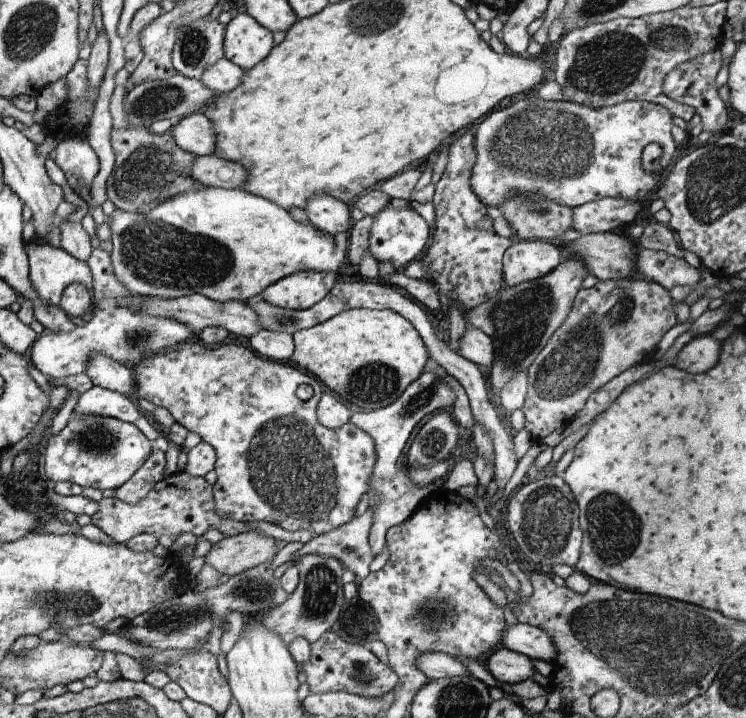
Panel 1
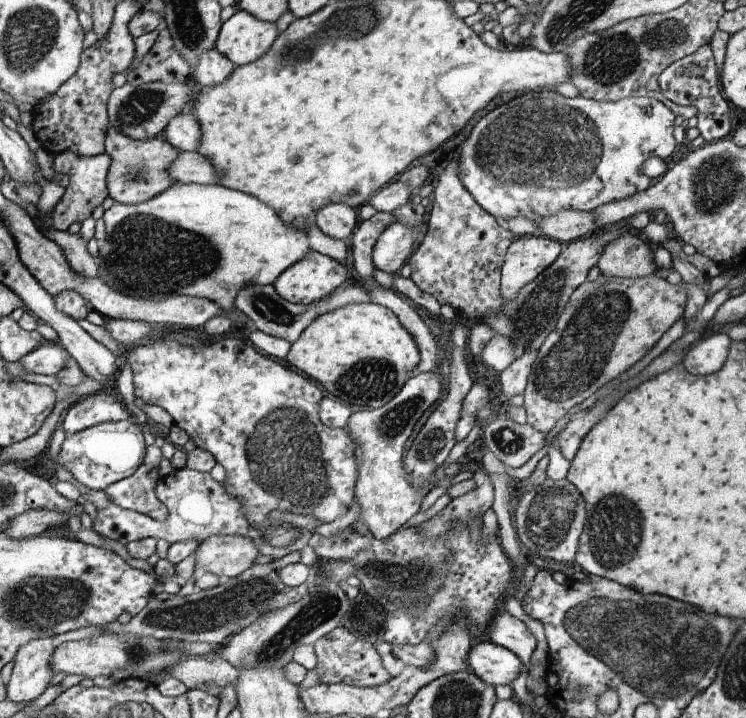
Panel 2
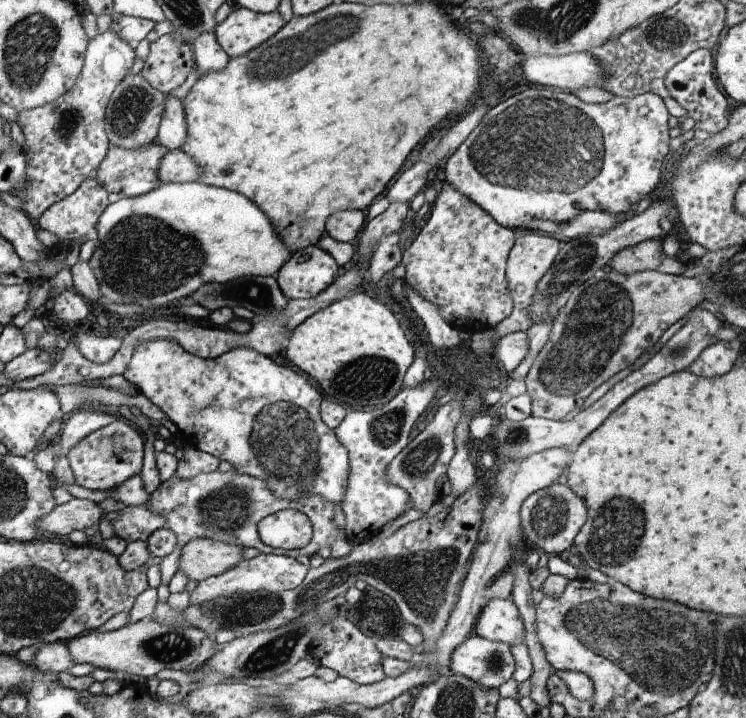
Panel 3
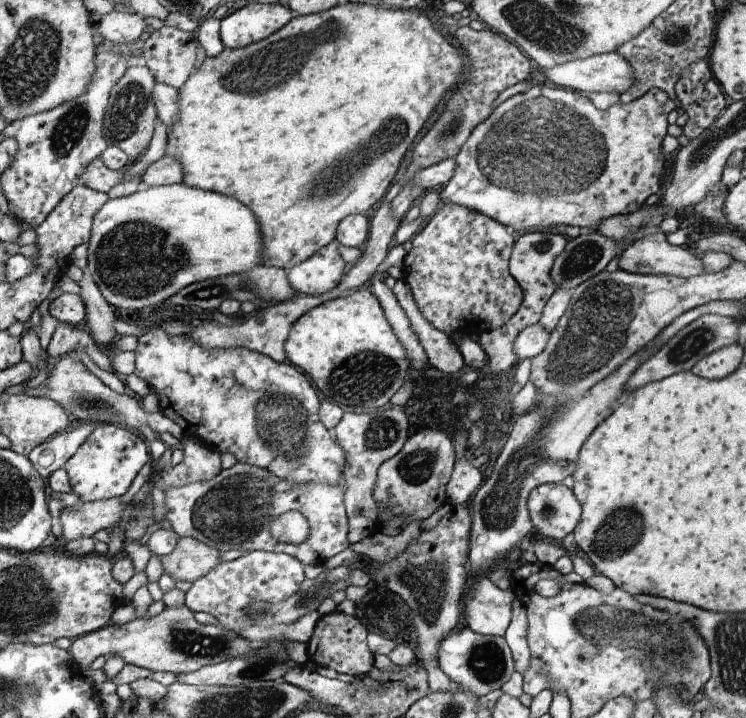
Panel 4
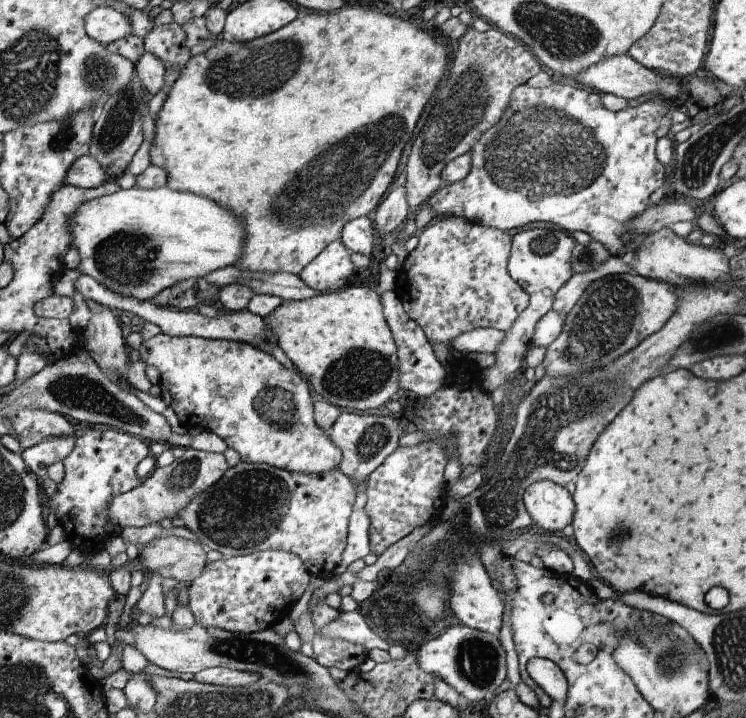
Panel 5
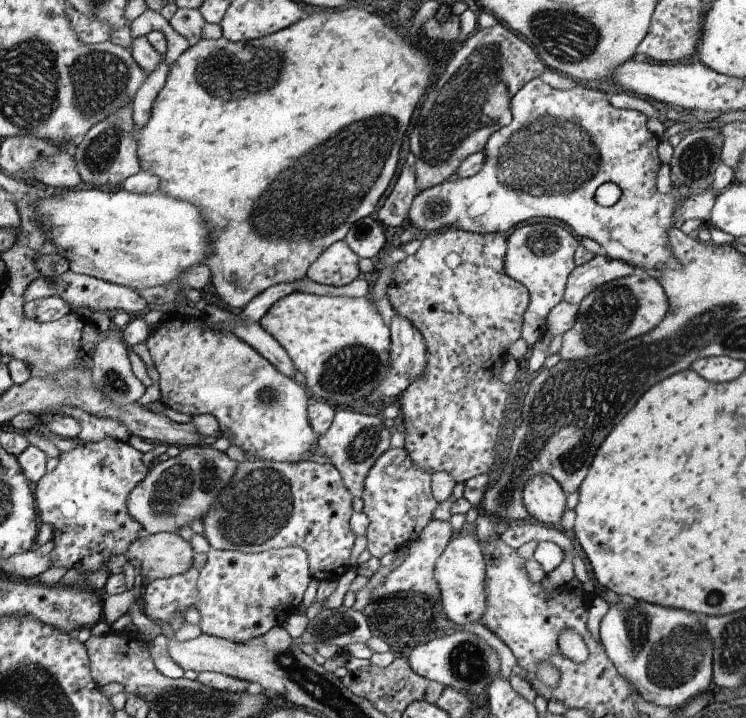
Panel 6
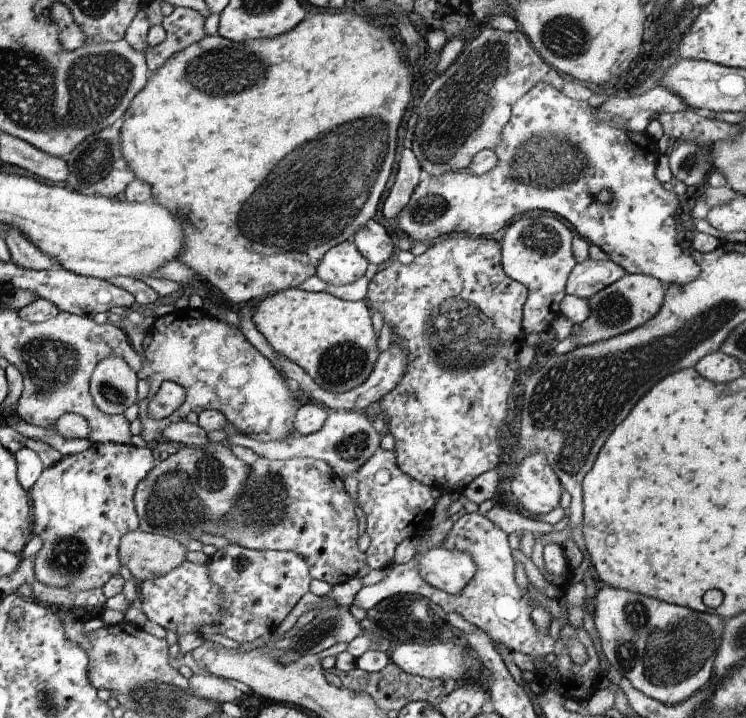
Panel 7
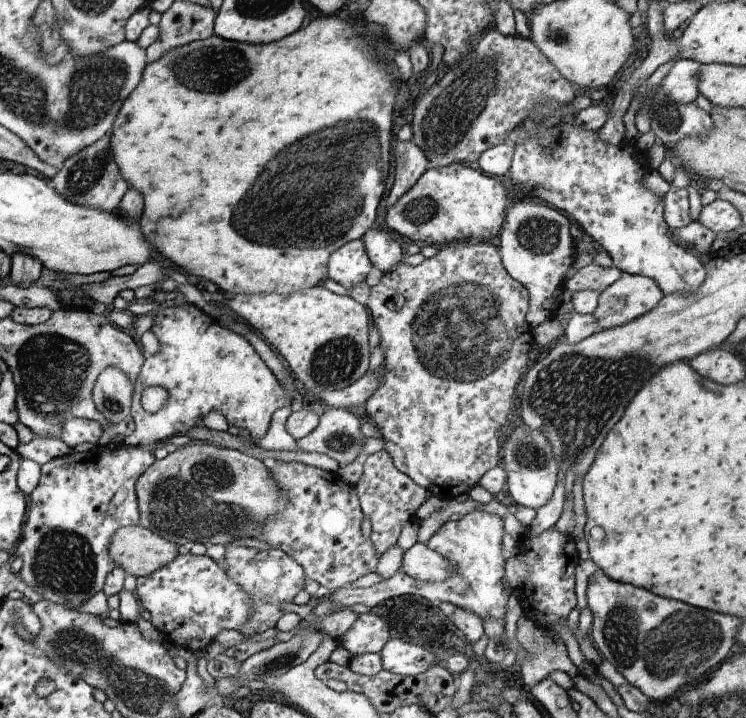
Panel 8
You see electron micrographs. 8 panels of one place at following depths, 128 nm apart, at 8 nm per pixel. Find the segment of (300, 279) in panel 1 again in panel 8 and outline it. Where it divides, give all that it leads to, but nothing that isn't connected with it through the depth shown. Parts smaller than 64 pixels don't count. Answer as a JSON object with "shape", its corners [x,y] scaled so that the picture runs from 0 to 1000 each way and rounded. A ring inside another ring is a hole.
{"shape":[[[485,333],[471,334],[448,351],[441,362],[441,387],[465,403],[481,400],[499,379],[496,357]]]}

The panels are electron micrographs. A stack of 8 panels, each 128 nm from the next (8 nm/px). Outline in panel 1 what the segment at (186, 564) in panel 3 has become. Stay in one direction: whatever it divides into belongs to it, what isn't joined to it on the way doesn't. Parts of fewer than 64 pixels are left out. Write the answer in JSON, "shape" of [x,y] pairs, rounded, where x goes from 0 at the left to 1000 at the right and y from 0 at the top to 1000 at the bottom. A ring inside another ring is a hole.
{"shape":[[[332,740],[300,748],[283,762],[275,783],[298,799],[312,804],[343,787],[365,783],[375,763],[370,752],[351,741]]]}

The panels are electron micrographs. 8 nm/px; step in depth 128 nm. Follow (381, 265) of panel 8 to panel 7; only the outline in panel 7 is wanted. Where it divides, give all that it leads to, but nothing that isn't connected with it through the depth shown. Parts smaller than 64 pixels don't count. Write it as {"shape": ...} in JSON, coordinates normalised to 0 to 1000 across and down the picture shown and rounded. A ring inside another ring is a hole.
{"shape":[[[497,306],[488,316],[483,316],[472,336],[479,340],[479,345],[492,362],[503,369],[515,368],[525,357],[525,334],[515,315],[509,315],[504,306]]]}

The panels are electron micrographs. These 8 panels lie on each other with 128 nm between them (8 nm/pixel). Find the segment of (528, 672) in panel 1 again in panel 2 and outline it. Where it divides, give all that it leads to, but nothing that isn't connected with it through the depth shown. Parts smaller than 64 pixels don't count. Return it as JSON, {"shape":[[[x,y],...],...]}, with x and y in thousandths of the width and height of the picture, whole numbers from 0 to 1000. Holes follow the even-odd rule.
{"shape":[[[655,891],[635,894],[625,925],[627,933],[662,958],[685,954],[705,933],[690,909]]]}

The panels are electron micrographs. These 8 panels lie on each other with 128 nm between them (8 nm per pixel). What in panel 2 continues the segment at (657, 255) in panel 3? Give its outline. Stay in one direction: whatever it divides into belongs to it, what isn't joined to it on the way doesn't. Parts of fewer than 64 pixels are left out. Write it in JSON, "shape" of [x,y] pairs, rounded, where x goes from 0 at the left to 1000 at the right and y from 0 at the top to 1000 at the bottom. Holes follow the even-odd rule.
{"shape":[[[840,322],[810,343],[800,370],[806,383],[815,386],[859,387],[881,382],[875,345],[854,323]]]}

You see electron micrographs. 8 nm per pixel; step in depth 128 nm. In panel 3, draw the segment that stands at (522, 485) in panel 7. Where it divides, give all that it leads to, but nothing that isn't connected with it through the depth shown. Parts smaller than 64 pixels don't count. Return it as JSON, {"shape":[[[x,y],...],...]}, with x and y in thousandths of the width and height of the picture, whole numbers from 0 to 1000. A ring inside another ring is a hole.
{"shape":[[[745,671],[708,691],[697,719],[700,735],[705,738],[705,749],[713,765],[725,763],[729,770],[740,774],[769,760],[777,735],[787,726],[787,713],[783,696],[769,682],[764,682],[764,677],[753,677]]]}

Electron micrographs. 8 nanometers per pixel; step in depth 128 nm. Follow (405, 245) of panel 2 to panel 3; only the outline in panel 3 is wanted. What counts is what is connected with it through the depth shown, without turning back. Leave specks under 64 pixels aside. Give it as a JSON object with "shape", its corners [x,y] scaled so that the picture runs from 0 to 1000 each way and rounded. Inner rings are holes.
{"shape":[[[527,325],[512,333],[495,362],[493,387],[505,396],[515,382],[520,382],[525,373],[531,373],[539,361],[539,343],[536,343],[536,326]]]}

